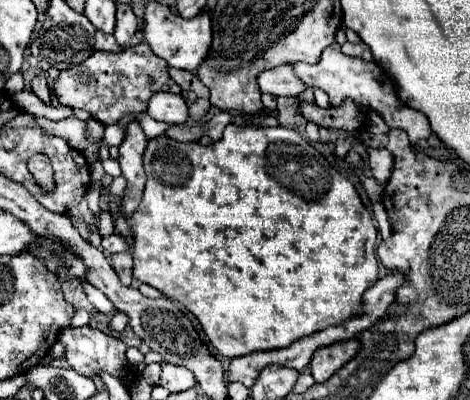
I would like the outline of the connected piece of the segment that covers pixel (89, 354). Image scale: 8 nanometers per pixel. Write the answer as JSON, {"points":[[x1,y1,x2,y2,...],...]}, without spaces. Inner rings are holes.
{"points":[[82,326,82,328,66,328,60,332,60,338,58,338,64,346,64,358,68,360,68,364,84,374,84,376,96,376,100,372,108,372,116,378,122,380,122,384,128,384,128,376,130,376,130,366,128,366,128,360,126,360,126,346,122,340,114,338,114,336,108,336,104,334,102,330,98,328,92,328,92,326]]}

